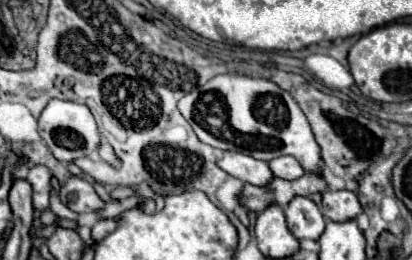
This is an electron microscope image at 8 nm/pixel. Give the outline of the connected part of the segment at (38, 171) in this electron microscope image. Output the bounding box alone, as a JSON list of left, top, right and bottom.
[26,165,52,211]

